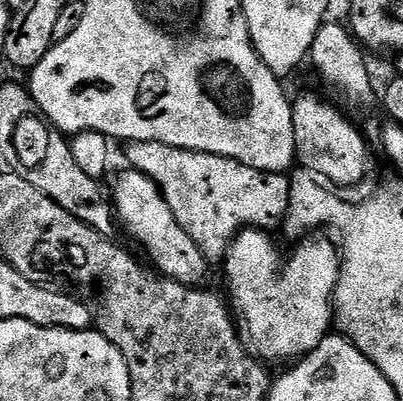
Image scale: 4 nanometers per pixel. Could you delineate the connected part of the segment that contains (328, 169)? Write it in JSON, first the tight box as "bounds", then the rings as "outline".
{"bounds":[292,96,370,188],"outline":[[[318,96],[295,99],[292,104],[292,130],[296,134],[297,163],[303,164],[307,173],[331,185],[339,184],[342,188],[362,184],[369,178],[370,148],[366,145],[361,130],[328,101],[321,100]]]}

